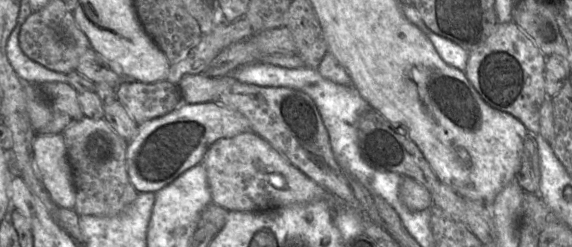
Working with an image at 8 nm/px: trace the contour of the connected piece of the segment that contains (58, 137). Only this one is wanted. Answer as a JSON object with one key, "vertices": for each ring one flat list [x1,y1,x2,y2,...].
{"vertices":[[62,133,37,134,33,158,52,201,59,207,73,209,76,188]]}

